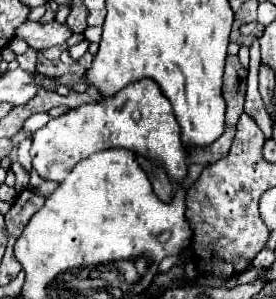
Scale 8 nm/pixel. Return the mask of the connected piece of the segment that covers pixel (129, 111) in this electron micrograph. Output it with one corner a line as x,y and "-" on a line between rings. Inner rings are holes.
153,80
133,82
119,90
113,98
103,98
99,104
87,104
49,120
47,126
33,134
31,164
41,178
61,182
77,160
109,148
127,148
161,162
173,182
181,182
187,176
187,154
179,138
179,124
169,100
161,94

